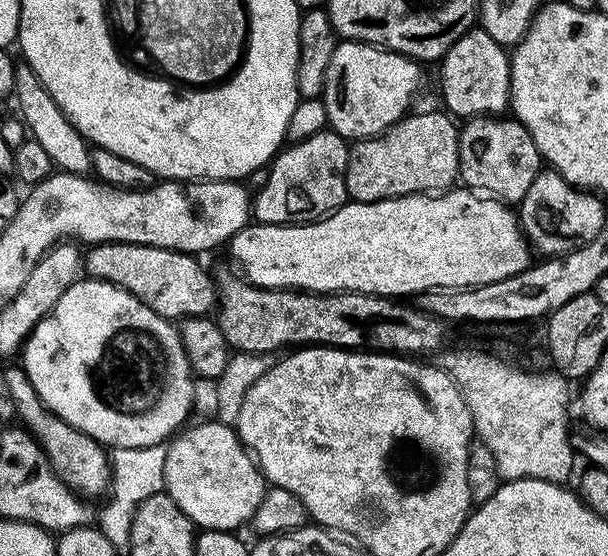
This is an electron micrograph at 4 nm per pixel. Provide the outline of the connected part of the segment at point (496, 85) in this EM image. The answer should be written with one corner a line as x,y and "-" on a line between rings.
479,26
463,32
438,61
440,92
444,95
443,107
453,117
500,116
509,111
512,99
508,93
508,62
510,56
505,45
494,42
490,34

